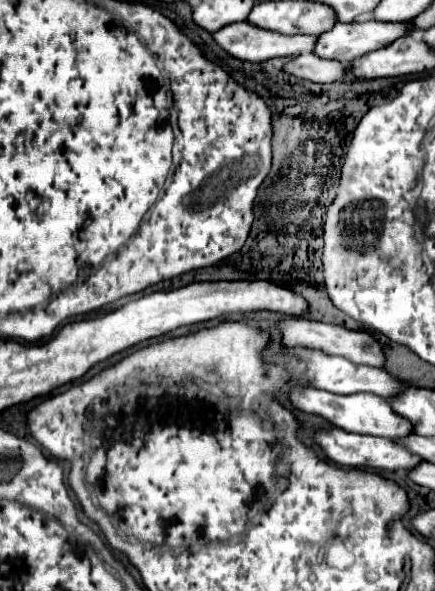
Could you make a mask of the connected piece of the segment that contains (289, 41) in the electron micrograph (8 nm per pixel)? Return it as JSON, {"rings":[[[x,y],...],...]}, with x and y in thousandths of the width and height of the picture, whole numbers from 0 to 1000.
{"rings":[[[570,36],[510,46],[506,52],[492,56],[492,66],[510,83],[520,83],[543,100],[579,103],[579,107],[598,107],[598,103],[630,100],[630,96],[676,96],[676,93],[694,93],[694,90],[717,90],[726,80],[726,69],[731,69],[726,59],[644,59],[621,49],[589,46]]]}

